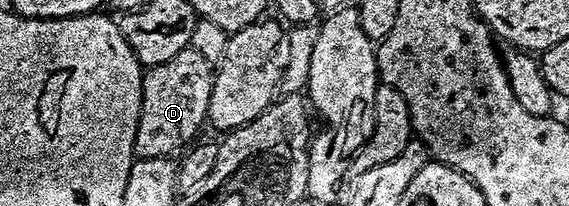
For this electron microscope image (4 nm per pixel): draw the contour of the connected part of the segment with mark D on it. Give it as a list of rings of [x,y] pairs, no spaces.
[[[191,47],[166,63],[151,66],[143,74],[138,131],[132,138],[132,148],[137,158],[152,163],[155,157],[179,154],[193,140],[191,137],[200,128],[205,128],[213,76],[213,66]]]

